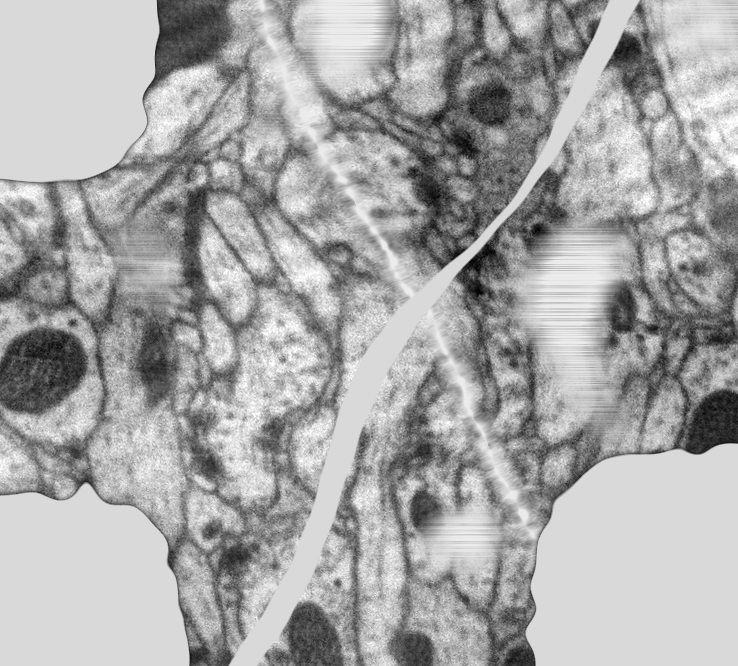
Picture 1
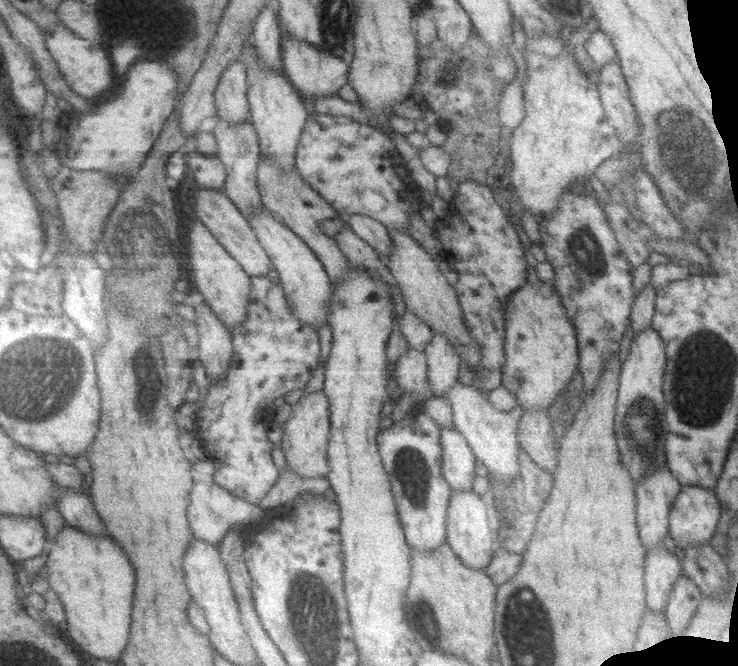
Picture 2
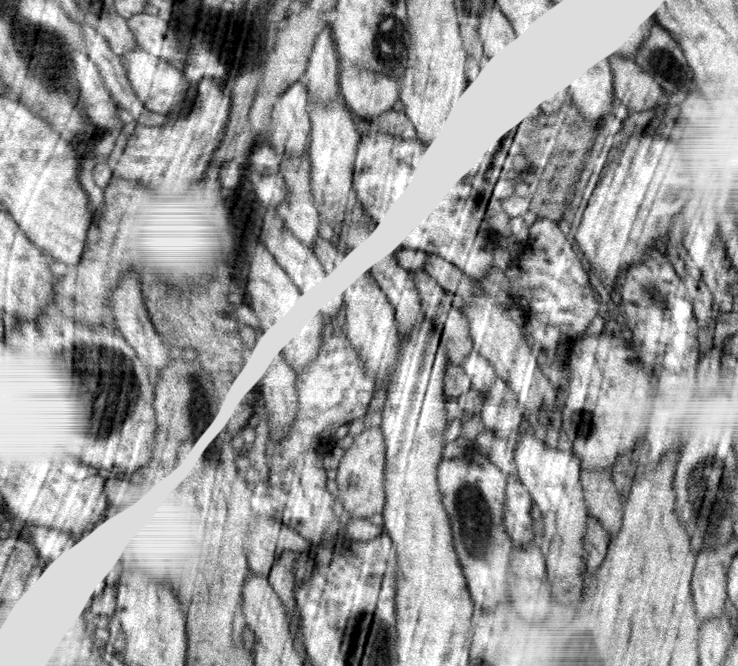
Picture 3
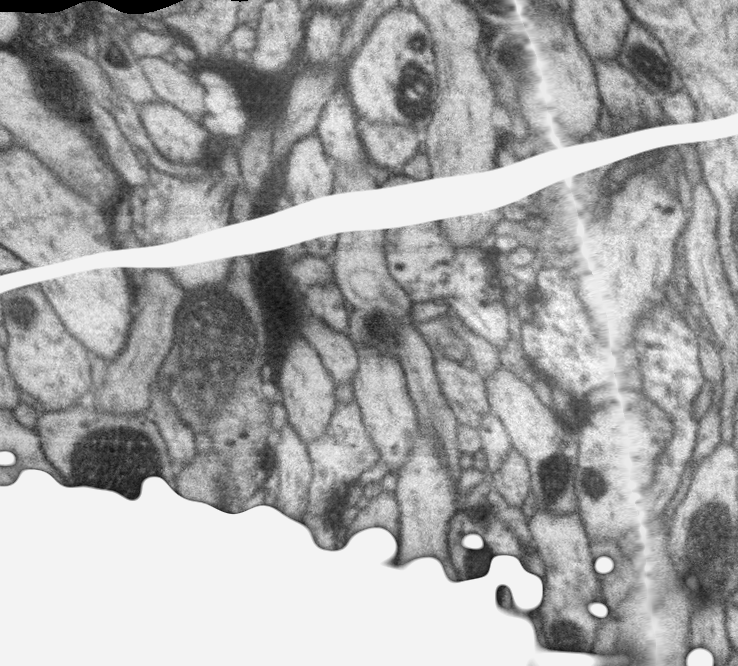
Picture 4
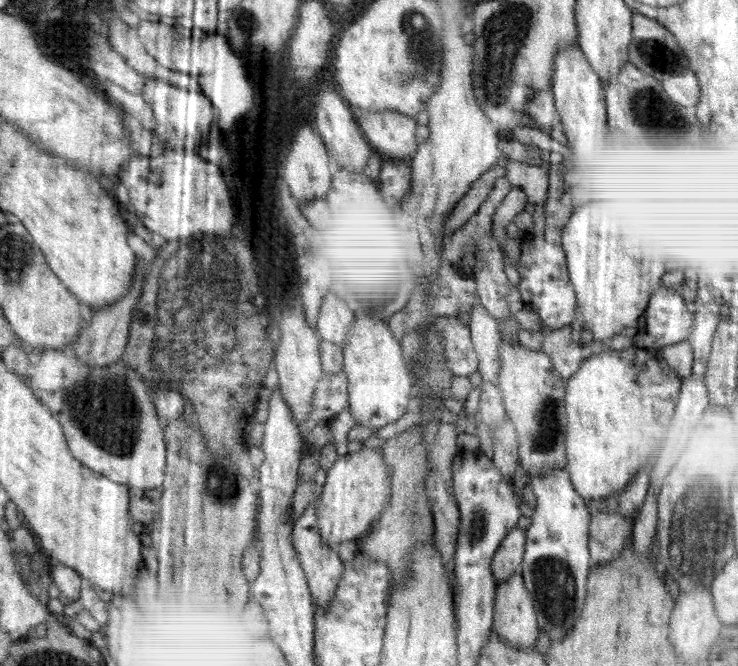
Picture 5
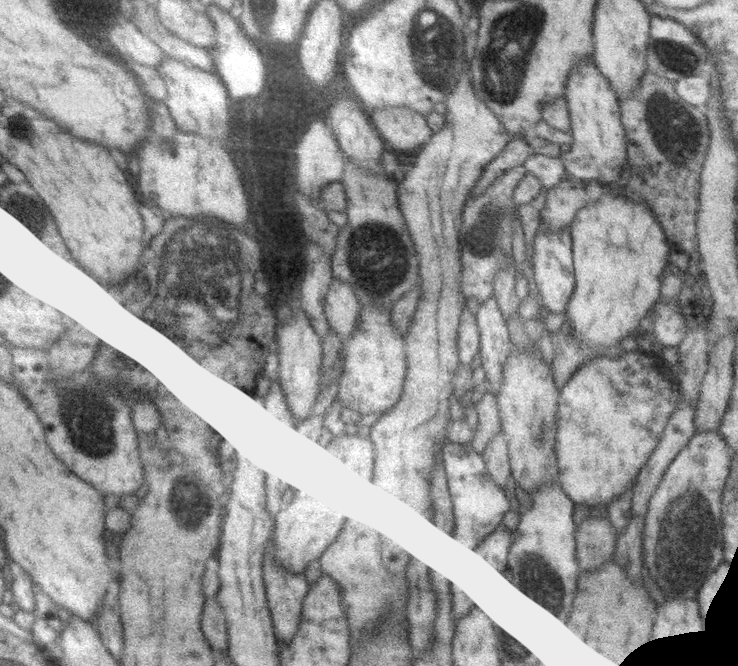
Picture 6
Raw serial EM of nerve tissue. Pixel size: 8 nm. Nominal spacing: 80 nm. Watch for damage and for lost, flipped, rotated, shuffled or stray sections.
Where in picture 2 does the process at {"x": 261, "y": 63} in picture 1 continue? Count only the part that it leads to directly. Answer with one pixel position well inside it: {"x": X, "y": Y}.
{"x": 232, "y": 100}

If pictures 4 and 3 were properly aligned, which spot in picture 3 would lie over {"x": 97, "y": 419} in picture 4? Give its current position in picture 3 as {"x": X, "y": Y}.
{"x": 70, "y": 338}

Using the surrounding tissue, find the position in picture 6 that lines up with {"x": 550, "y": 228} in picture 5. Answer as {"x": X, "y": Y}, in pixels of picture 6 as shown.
{"x": 560, "y": 215}

